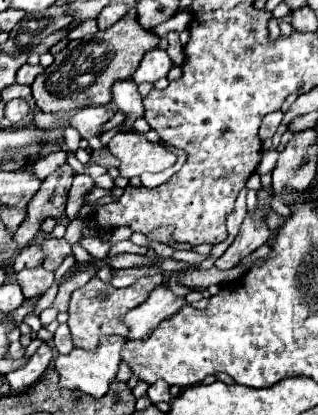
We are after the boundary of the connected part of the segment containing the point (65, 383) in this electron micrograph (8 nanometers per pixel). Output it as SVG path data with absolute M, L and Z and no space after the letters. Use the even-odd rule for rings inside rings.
M108 336L108 338L100 338L98 348L94 352L90 350L82 350L82 348L74 348L70 354L66 356L58 356L58 360L54 362L56 372L60 374L60 386L68 388L68 390L80 390L86 392L94 398L102 398L108 392L108 384L112 382L112 378L116 378L118 372L118 364L120 364L120 352L124 346L126 338L122 336Z

